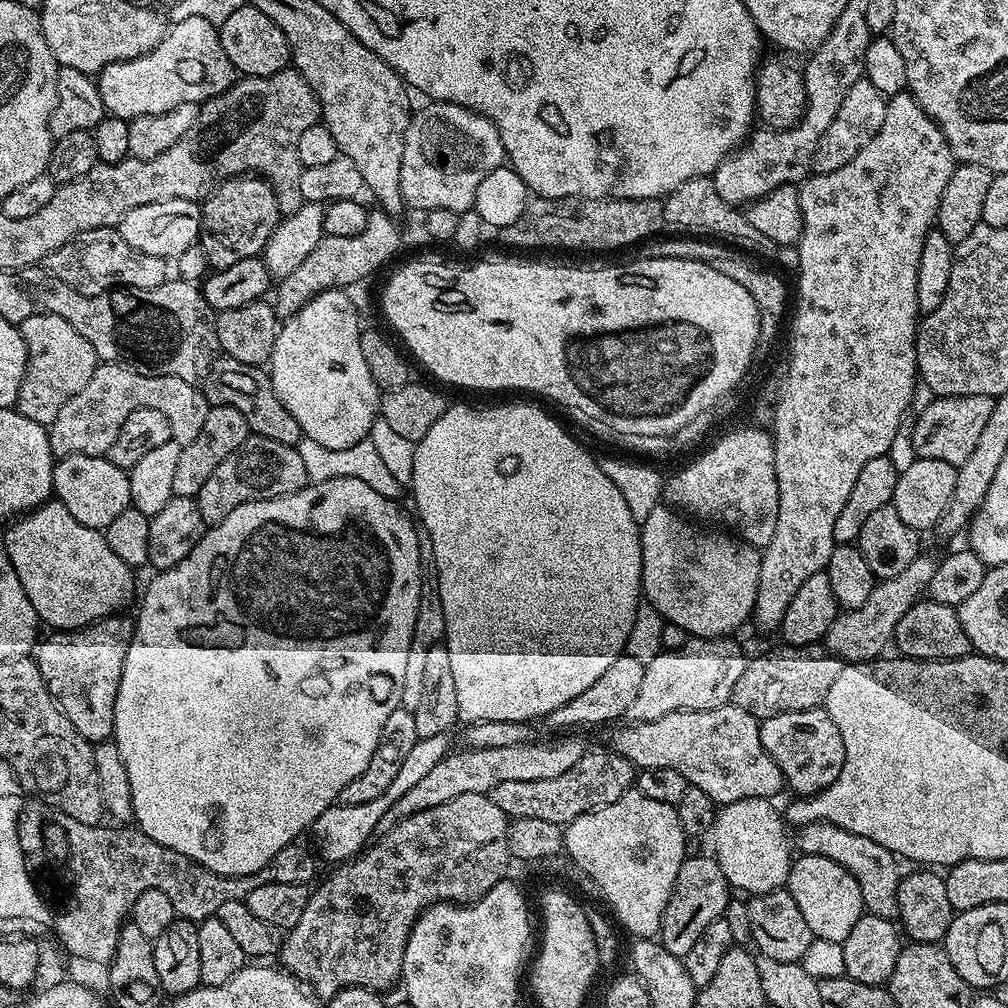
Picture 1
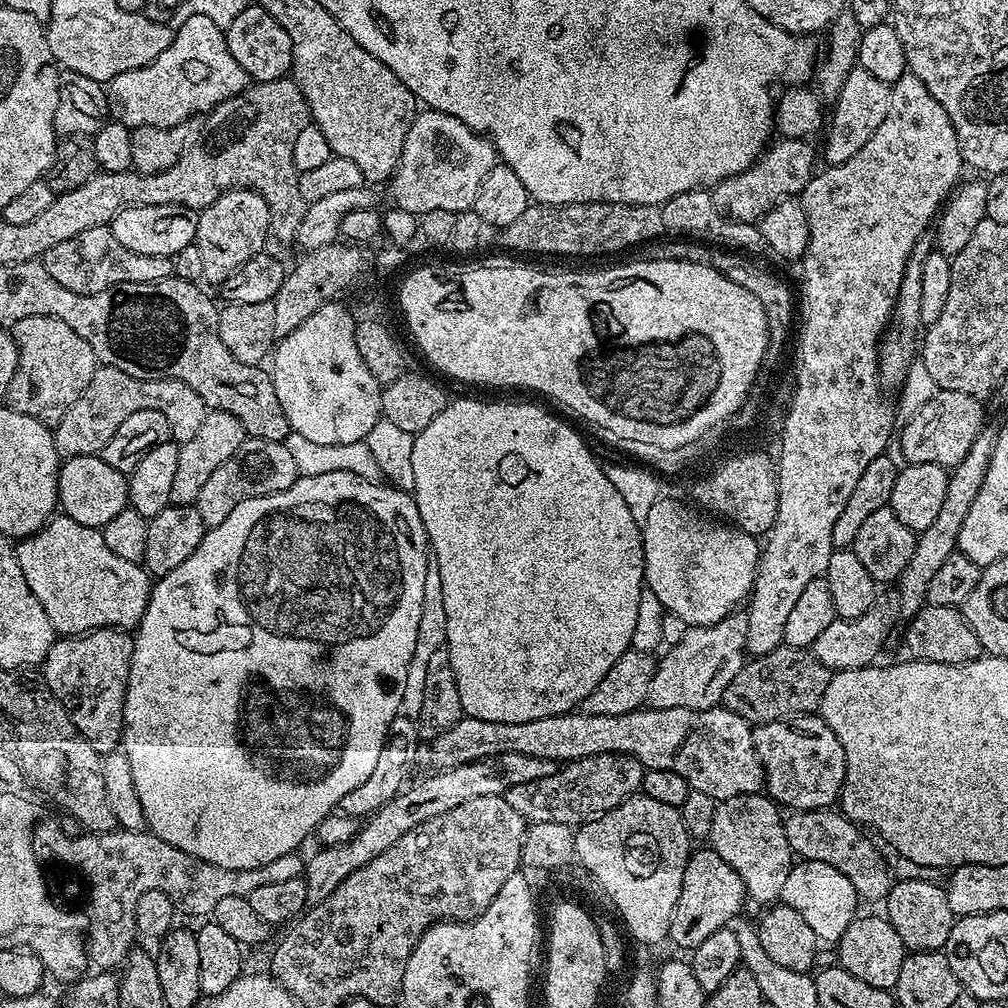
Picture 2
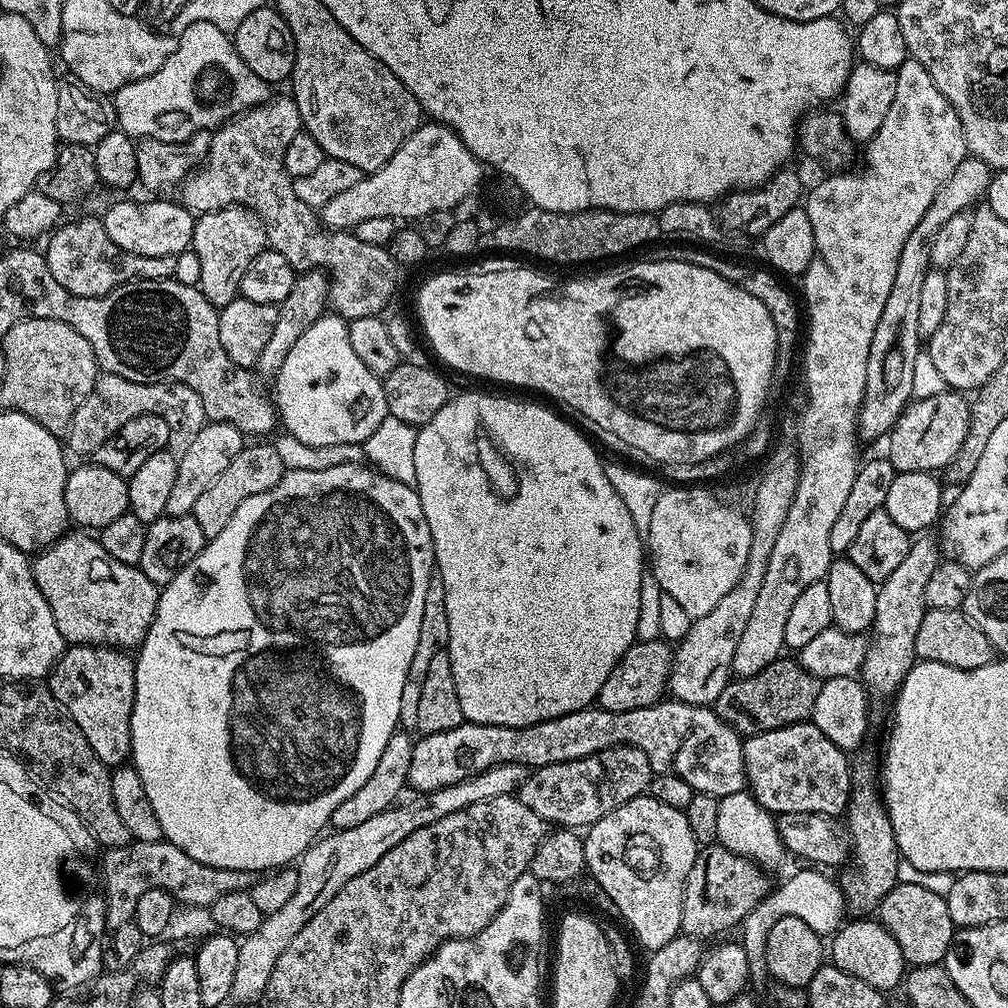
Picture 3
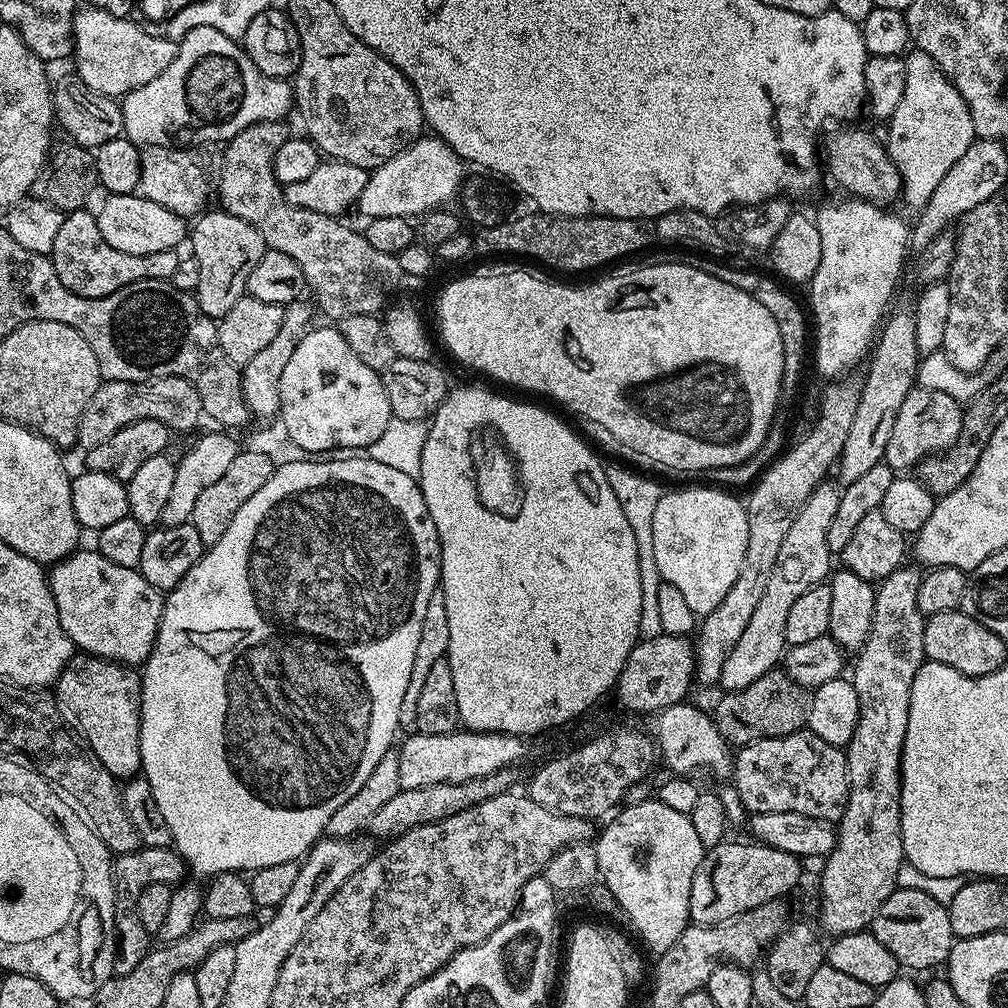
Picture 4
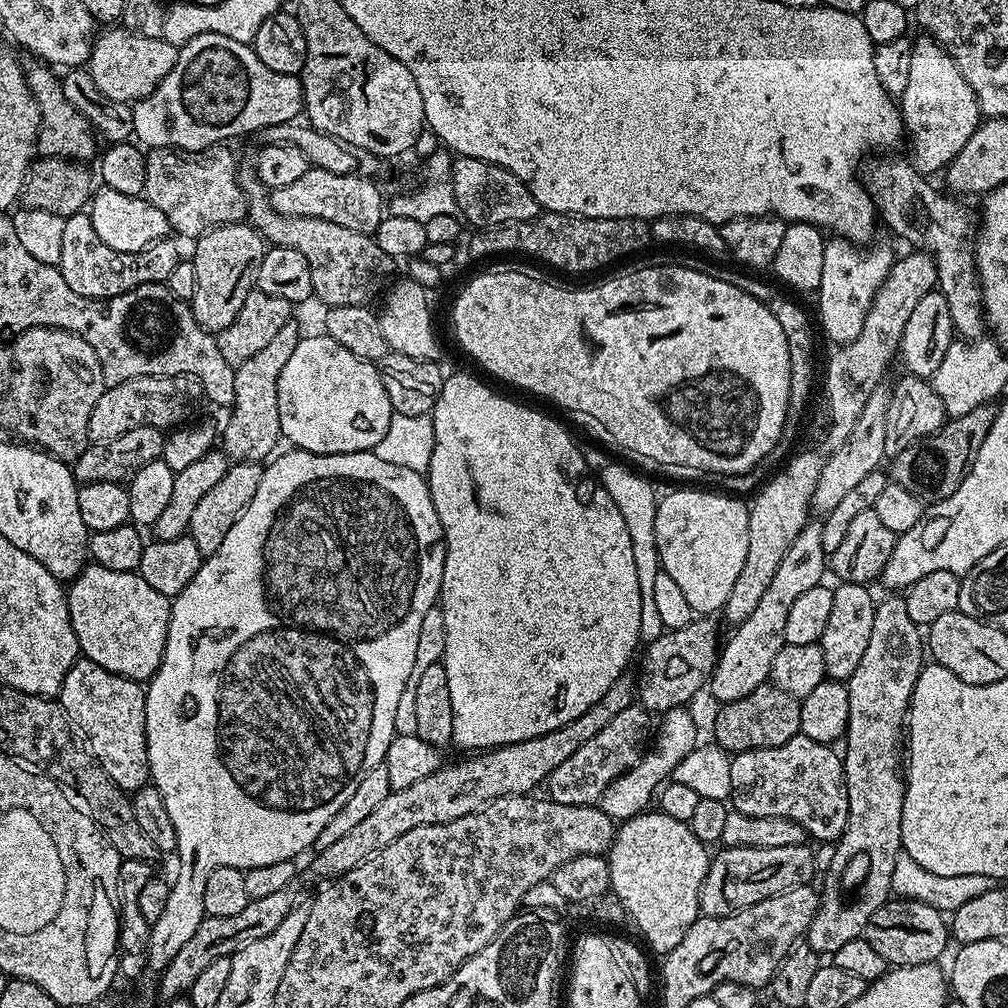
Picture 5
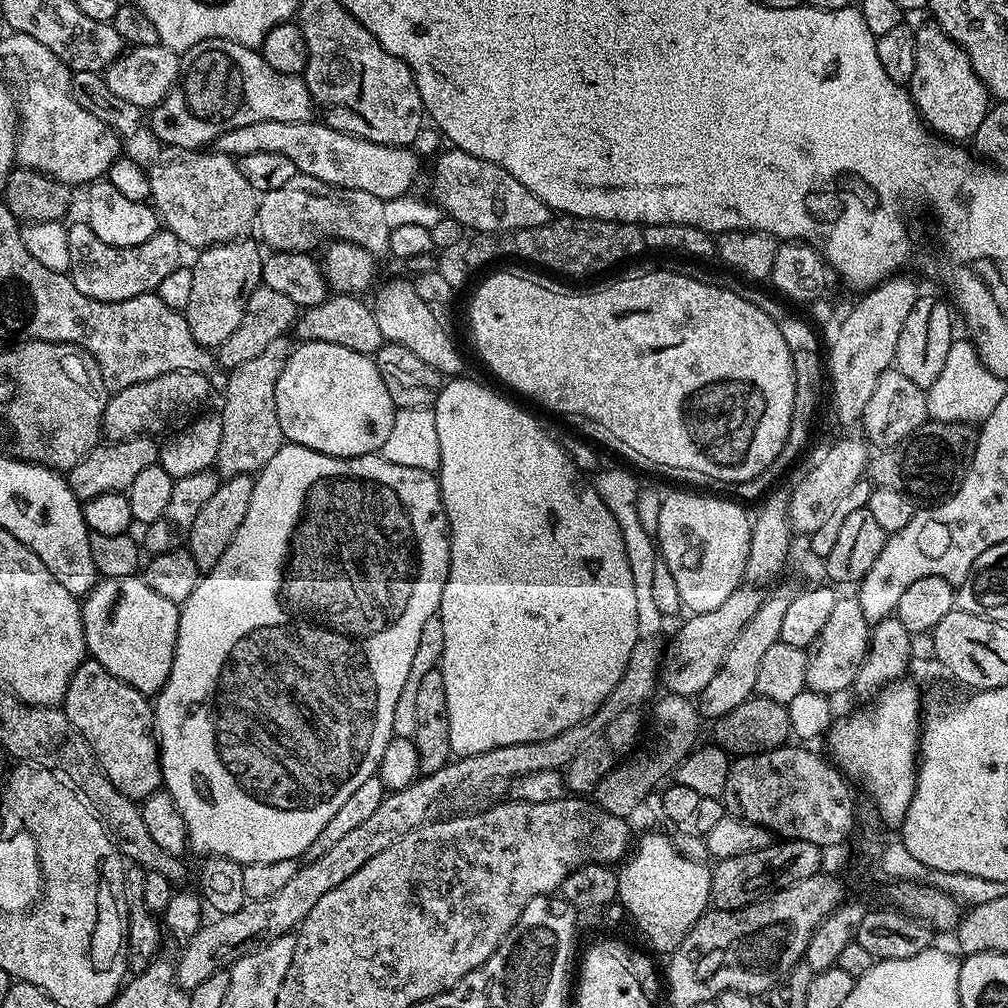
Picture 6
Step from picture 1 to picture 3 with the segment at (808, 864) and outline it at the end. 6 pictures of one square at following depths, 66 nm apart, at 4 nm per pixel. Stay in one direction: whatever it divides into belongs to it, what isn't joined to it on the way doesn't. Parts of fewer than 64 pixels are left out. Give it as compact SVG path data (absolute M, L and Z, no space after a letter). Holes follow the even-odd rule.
M806 866L788 877L777 889L771 889L762 902L758 904L746 916L740 925L742 937L740 943L746 952L747 965L750 966L749 987L754 991L764 991L770 985L771 976L766 963L766 936L770 926L774 925L780 918L796 917L801 918L806 926L810 926L815 933L821 936L833 935L840 928L845 919L846 905L844 902L844 892L841 891L839 883L830 880L827 873L819 869ZM844 916L844 917L843 917Z

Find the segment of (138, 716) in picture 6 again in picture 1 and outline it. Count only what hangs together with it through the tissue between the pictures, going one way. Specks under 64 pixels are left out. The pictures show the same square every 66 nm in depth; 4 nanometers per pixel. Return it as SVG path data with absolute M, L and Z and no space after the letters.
M117 614L107 616L101 620L87 624L85 628L74 628L71 630L56 630L45 635L39 641L34 653L34 659L50 694L56 700L56 705L63 710L66 718L86 738L88 743L95 746L111 741L114 736L114 706L118 698L118 686L122 682L122 666L126 666L126 654L132 641L132 629L134 620L131 615Z

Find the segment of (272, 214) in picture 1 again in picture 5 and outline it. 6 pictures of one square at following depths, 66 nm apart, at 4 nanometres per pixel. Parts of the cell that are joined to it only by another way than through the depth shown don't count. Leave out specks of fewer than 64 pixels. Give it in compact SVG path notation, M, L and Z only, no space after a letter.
M251 223L223 224L212 228L195 241L196 249L190 253L198 283L192 299L192 313L198 318L198 326L210 333L226 330L234 318L238 318L238 310L242 310L242 302L246 302L246 294L250 294L256 283L258 266L262 266L262 258L266 251L266 241Z

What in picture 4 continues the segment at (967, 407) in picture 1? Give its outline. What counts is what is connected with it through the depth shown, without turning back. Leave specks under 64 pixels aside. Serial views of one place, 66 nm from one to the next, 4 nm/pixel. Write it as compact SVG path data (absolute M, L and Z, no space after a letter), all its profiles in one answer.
M912 387L894 418L892 437L886 446L883 463L894 470L912 470L920 461L943 454L958 438L964 414L961 401L950 398L950 394Z

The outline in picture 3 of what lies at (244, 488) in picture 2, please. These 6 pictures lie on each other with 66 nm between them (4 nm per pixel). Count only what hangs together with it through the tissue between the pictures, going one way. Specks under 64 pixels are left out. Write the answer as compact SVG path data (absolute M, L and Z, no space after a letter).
M252 442L245 446L238 454L238 458L234 458L234 462L230 462L230 466L226 466L226 470L218 474L218 478L214 478L214 483L199 496L198 503L194 506L191 516L198 522L198 526L202 526L202 534L205 538L222 534L226 522L234 518L234 510L238 510L238 506L246 502L246 498L254 498L254 494L262 494L278 486L285 471L274 443Z

